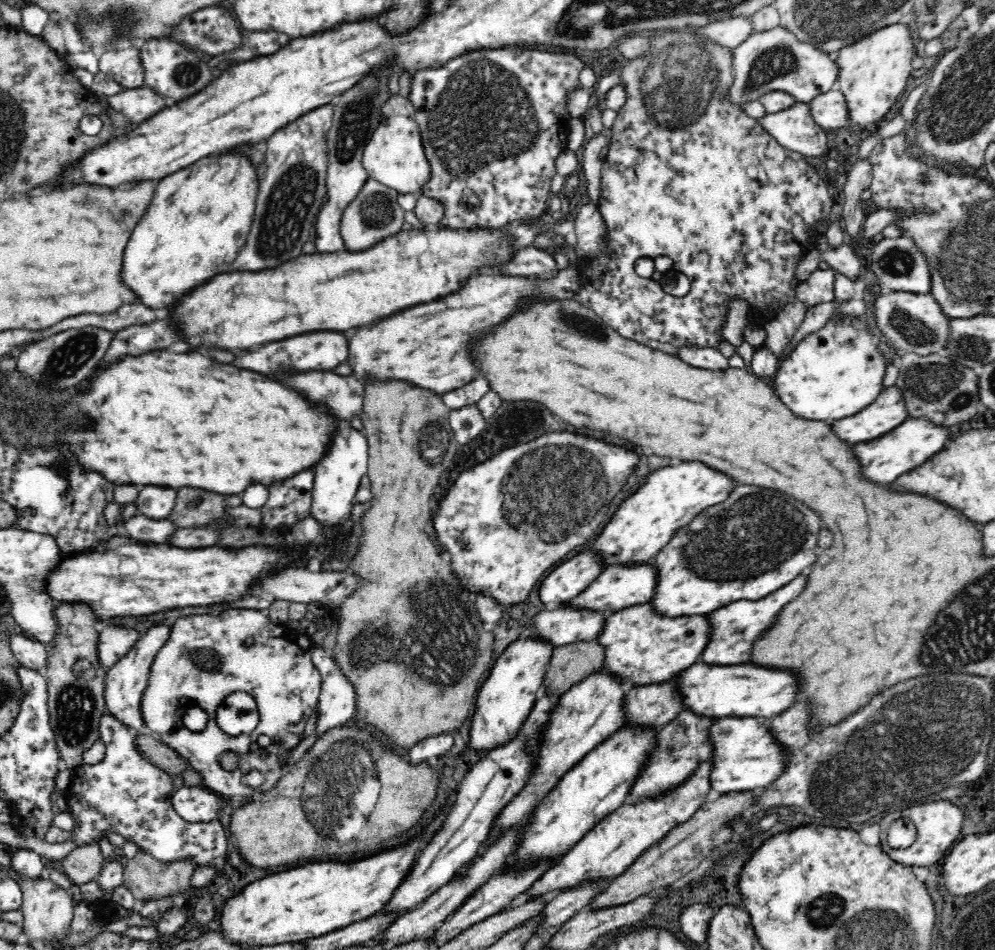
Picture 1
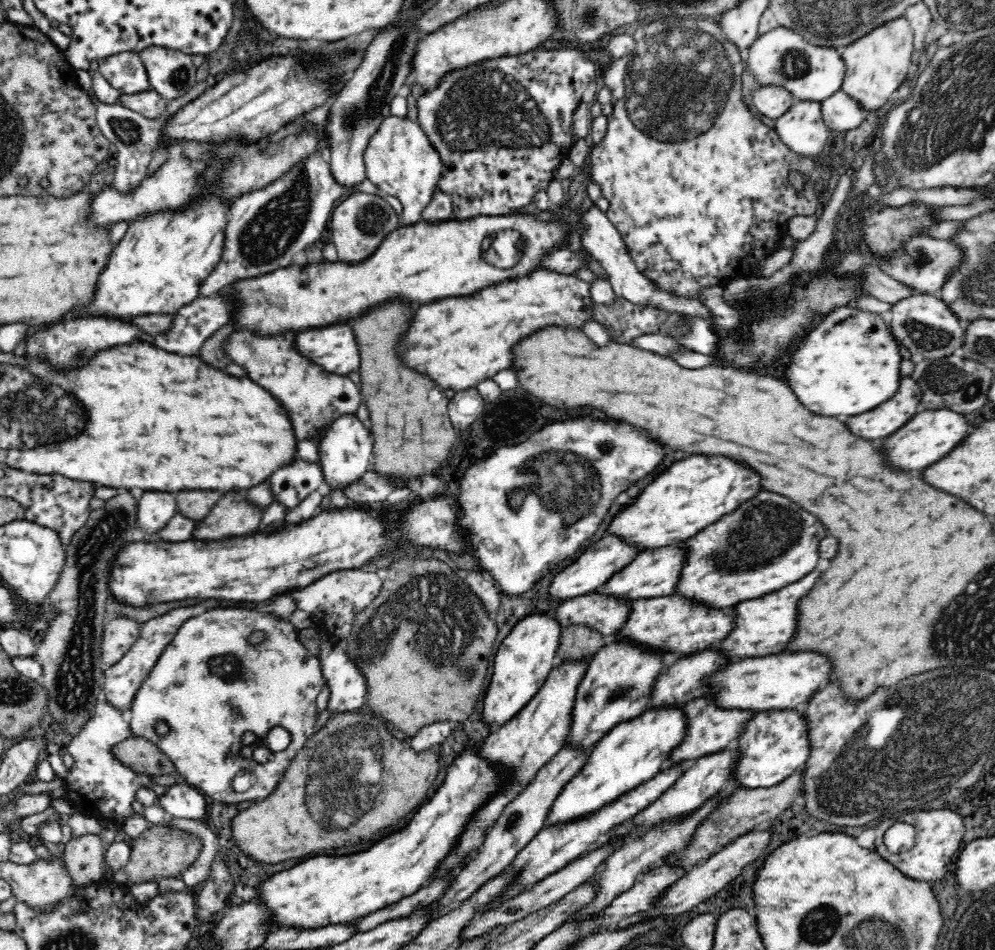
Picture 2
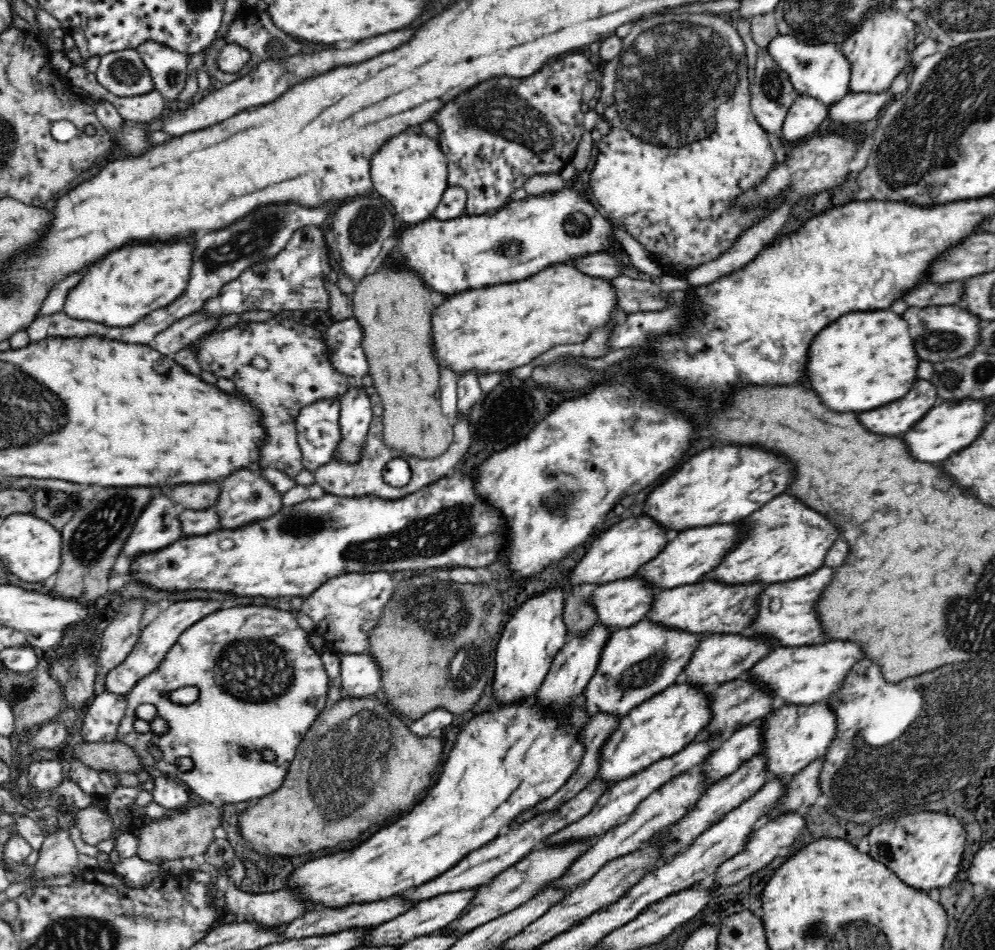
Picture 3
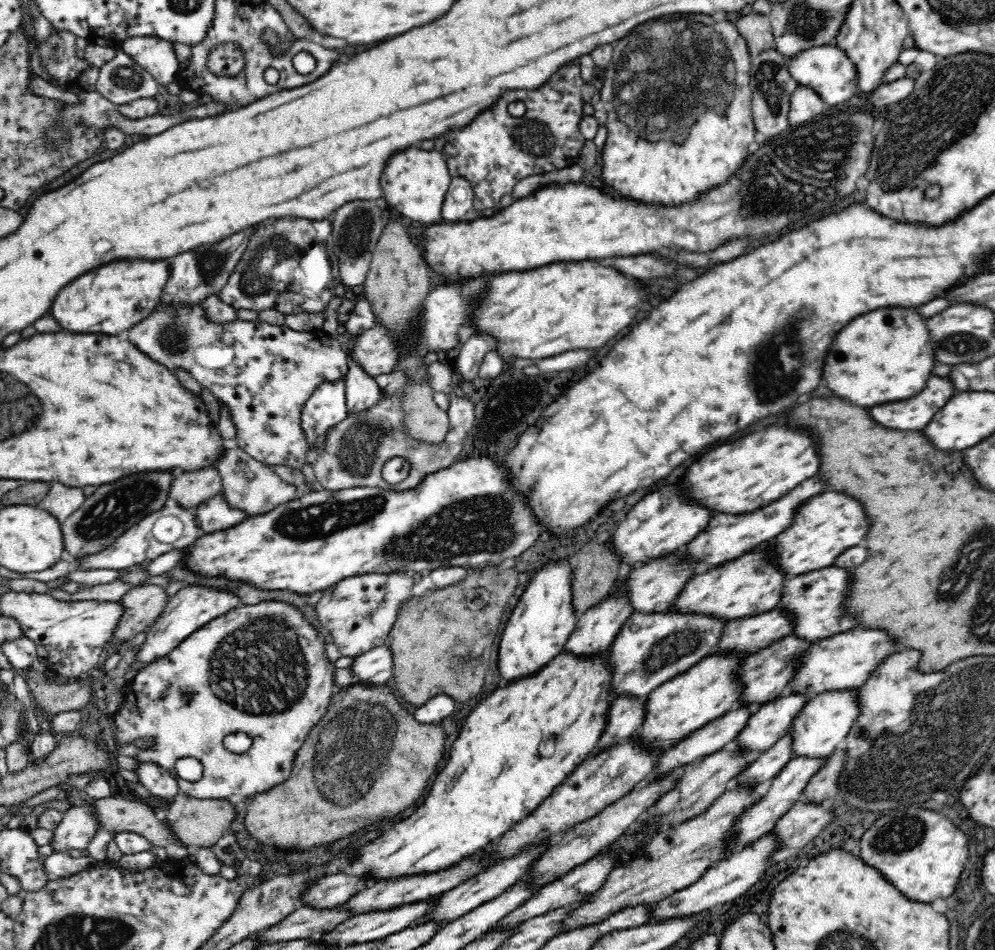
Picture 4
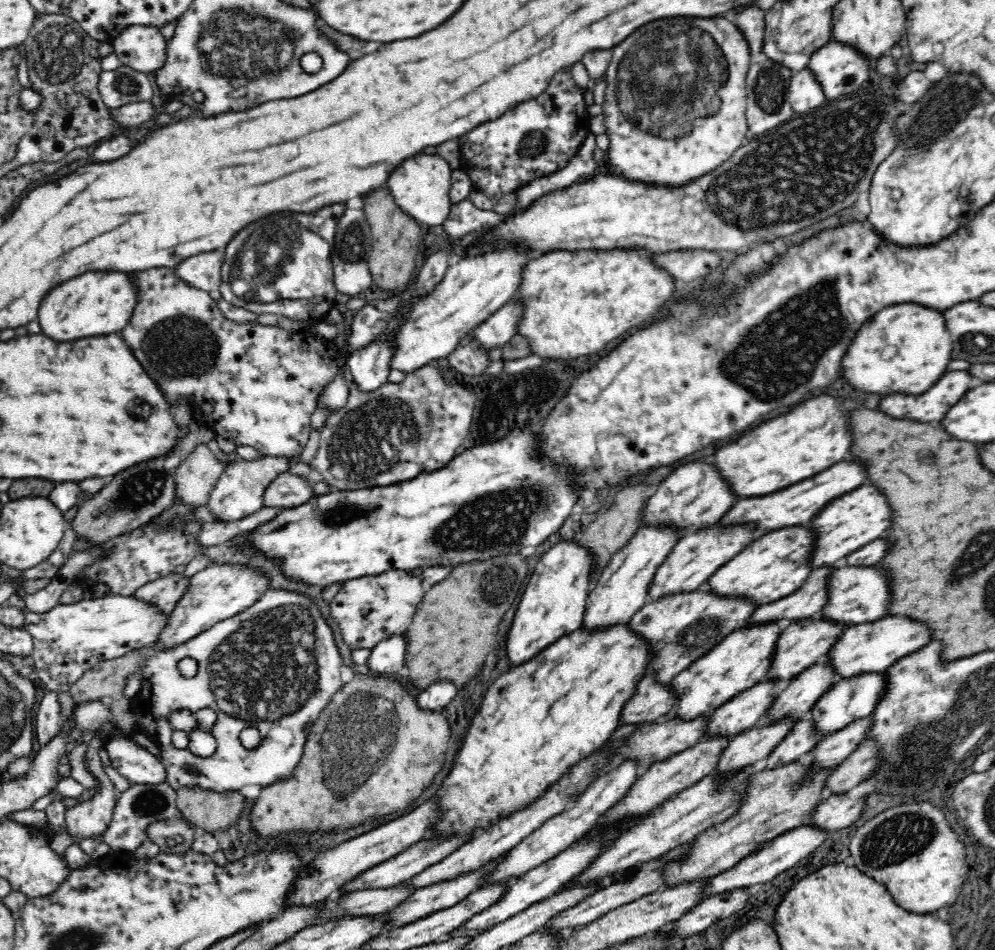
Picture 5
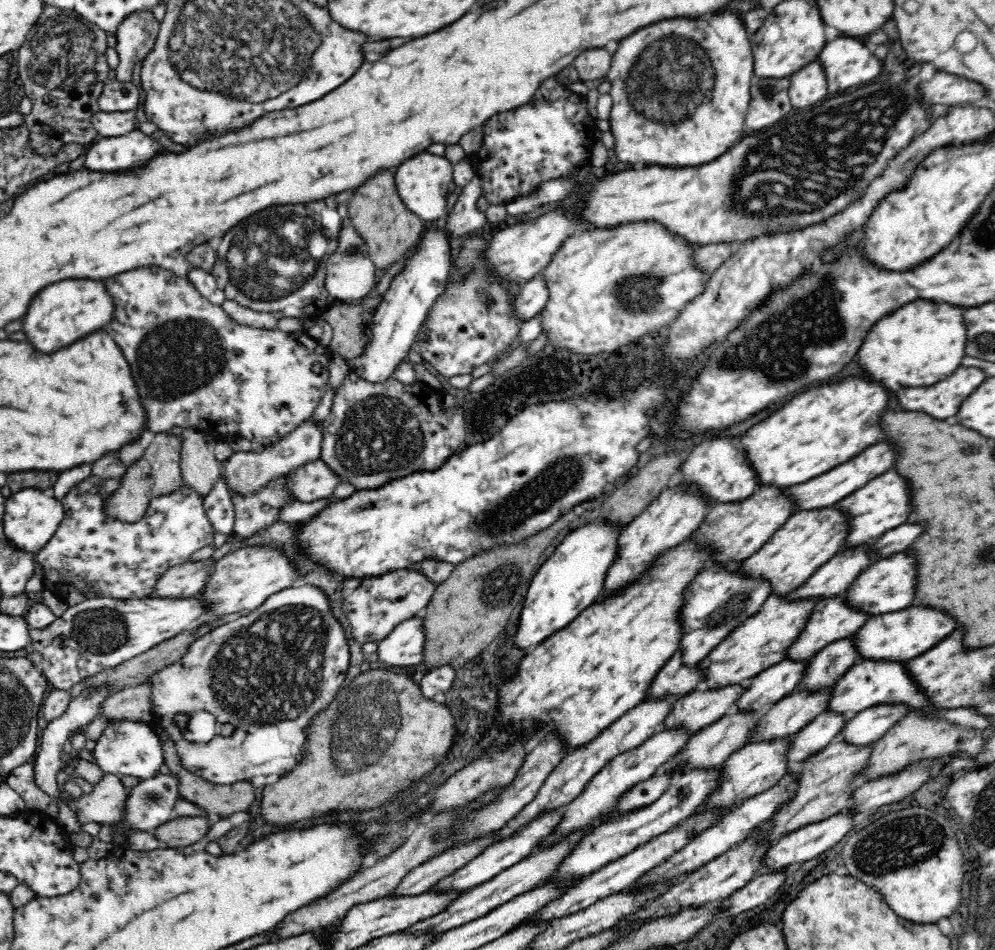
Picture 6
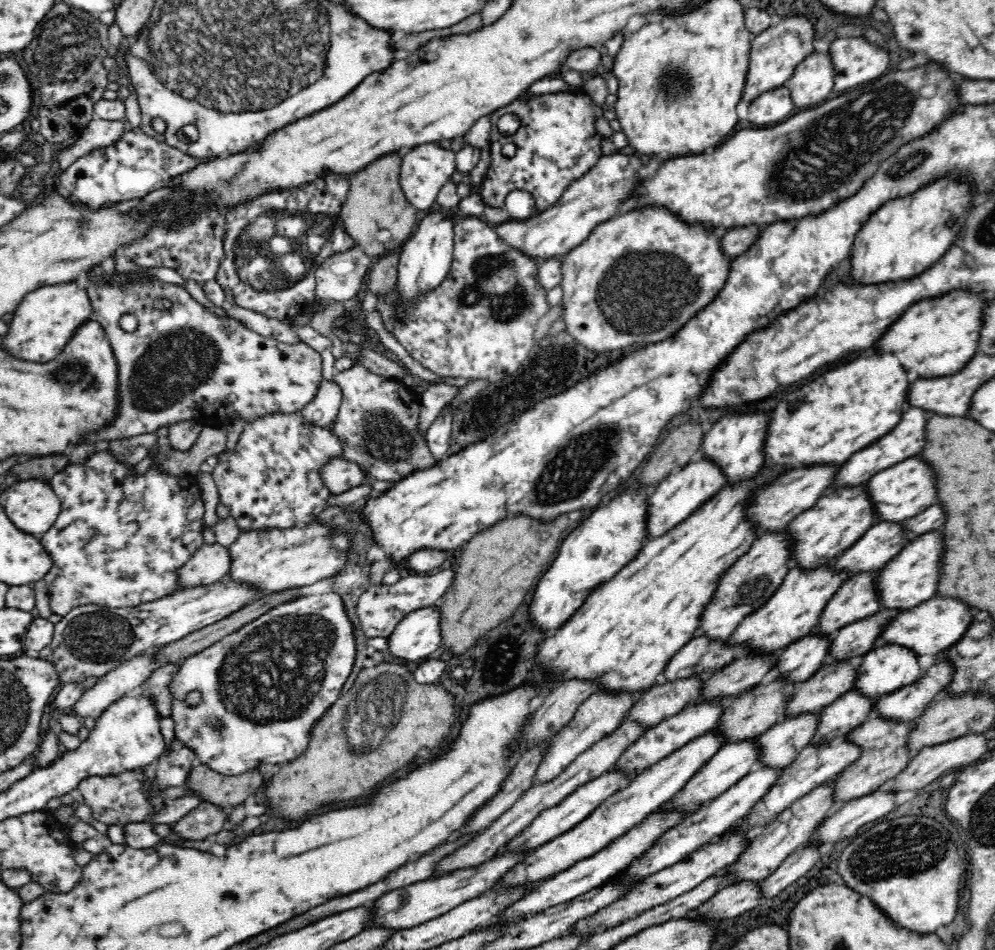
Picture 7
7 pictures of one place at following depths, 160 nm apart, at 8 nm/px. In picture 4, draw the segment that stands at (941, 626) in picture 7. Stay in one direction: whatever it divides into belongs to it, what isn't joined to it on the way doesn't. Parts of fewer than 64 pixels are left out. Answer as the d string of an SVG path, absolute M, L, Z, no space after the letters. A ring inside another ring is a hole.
M854 628L832 638L820 639L801 656L801 663L795 677L789 682L789 692L810 694L813 698L822 692L861 687L878 668L884 658L900 652L902 646L896 644L886 630L866 630Z

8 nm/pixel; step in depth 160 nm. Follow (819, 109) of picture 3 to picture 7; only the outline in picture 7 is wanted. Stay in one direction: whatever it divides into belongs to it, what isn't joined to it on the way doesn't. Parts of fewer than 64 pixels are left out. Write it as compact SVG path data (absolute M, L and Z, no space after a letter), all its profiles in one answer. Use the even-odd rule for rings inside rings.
M810 52L785 83L796 106L814 106L834 92L834 65L827 52Z

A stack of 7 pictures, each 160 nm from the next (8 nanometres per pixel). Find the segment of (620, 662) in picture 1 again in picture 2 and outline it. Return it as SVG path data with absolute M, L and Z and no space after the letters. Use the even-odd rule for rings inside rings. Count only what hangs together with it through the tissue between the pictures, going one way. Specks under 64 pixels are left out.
M676 593L631 600L631 605L630 616L616 637L631 638L646 648L672 652L675 656L692 654L721 642L732 632L736 618L734 606L710 608L709 604L692 602L692 599Z

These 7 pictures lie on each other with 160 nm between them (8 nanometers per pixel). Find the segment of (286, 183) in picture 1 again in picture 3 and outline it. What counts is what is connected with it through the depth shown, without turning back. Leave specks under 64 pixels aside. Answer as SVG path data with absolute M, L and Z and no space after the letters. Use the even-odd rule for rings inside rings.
M286 204L286 206L266 206L266 208L258 208L258 212L252 212L250 216L242 218L240 222L212 232L208 236L202 236L198 240L193 240L194 250L192 250L192 266L190 266L190 278L186 284L186 290L170 304L162 306L150 312L141 318L136 324L124 328L106 328L102 324L94 324L94 322L80 322L80 320L72 320L70 316L66 316L64 312L60 314L52 314L52 316L42 316L38 320L34 320L28 326L28 334L32 342L38 342L42 338L48 336L66 336L66 338L82 338L82 336L102 336L108 340L122 340L122 342L130 342L130 344L148 344L152 345L155 336L167 329L174 321L180 320L185 316L194 314L201 310L203 306L215 296L220 294L222 286L232 280L236 280L244 270L264 258L278 255L290 240L292 232L296 232L302 226L322 226L327 220L330 206L320 208L320 210L308 210L308 208L300 208L294 204Z

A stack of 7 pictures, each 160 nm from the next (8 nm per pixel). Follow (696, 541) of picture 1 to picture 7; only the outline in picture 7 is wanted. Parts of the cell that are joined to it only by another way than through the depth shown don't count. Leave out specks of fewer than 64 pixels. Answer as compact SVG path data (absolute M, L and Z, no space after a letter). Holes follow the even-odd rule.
M915 455L878 472L870 480L867 480L868 491L874 501L876 522L902 522L906 518L916 516L918 512L930 508L934 502L938 502L938 490L936 490L934 476L932 465L928 465L922 456Z

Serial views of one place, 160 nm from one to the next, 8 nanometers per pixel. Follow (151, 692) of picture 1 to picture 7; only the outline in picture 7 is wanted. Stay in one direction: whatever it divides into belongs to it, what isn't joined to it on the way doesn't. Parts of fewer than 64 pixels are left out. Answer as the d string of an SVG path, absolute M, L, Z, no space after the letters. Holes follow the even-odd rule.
M334 592L304 595L281 604L183 660L171 684L175 694L171 706L175 737L194 750L199 762L207 763L210 768L230 776L242 774L265 762L290 762L306 750L310 730L340 698L340 690L352 672L356 655L353 622L346 614L340 595ZM192 691L199 692L202 699L196 706L185 702L186 696ZM212 718L219 720L223 727L210 727Z

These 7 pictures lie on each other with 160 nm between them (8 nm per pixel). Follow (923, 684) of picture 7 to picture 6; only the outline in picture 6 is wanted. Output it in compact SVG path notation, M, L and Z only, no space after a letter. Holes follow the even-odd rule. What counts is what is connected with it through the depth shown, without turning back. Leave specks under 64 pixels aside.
M906 703L884 704L851 715L839 738L852 744L868 744L883 737L888 729L910 712Z

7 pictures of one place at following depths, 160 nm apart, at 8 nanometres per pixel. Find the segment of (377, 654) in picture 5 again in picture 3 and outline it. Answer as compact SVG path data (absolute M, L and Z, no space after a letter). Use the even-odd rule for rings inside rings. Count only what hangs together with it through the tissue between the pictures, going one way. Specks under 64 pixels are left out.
M369 653L341 656L342 696L375 696L380 693L381 670L376 659Z

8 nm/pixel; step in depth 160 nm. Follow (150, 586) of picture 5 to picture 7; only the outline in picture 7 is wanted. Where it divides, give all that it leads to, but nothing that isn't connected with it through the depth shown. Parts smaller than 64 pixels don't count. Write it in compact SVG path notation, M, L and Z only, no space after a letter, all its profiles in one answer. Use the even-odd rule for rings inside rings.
M204 543L179 572L183 588L206 586L221 580L232 568L230 552L218 543Z

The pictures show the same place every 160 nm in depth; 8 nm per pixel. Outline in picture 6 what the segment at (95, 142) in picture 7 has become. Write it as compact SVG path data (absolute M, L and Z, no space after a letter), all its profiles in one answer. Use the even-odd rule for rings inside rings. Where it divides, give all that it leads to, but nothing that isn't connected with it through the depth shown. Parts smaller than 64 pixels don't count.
M136 111L97 112L90 118L90 127L98 138L124 136L138 128Z

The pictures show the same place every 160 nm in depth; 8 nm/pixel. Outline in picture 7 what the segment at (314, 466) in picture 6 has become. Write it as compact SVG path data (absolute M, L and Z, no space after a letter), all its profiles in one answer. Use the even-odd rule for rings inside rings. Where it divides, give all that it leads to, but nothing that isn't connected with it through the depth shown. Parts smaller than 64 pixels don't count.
M334 458L328 462L322 467L321 477L332 496L361 486L368 478L367 472L360 465L344 458Z

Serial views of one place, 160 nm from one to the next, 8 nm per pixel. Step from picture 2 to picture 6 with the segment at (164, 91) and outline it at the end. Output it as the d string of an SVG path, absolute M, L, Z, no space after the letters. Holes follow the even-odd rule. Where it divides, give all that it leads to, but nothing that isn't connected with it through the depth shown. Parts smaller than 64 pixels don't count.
M152 10L132 12L118 24L116 31L117 45L115 50L119 56L116 78L121 84L128 84L132 79L132 70L140 64L146 54L154 48L158 36L159 22Z

